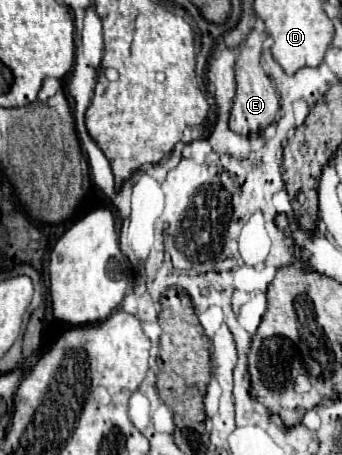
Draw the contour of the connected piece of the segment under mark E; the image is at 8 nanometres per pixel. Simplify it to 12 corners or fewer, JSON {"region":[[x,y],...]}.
{"region":[[253,28],[235,64],[237,94],[229,126],[265,130],[279,98],[261,68],[267,32]]}

